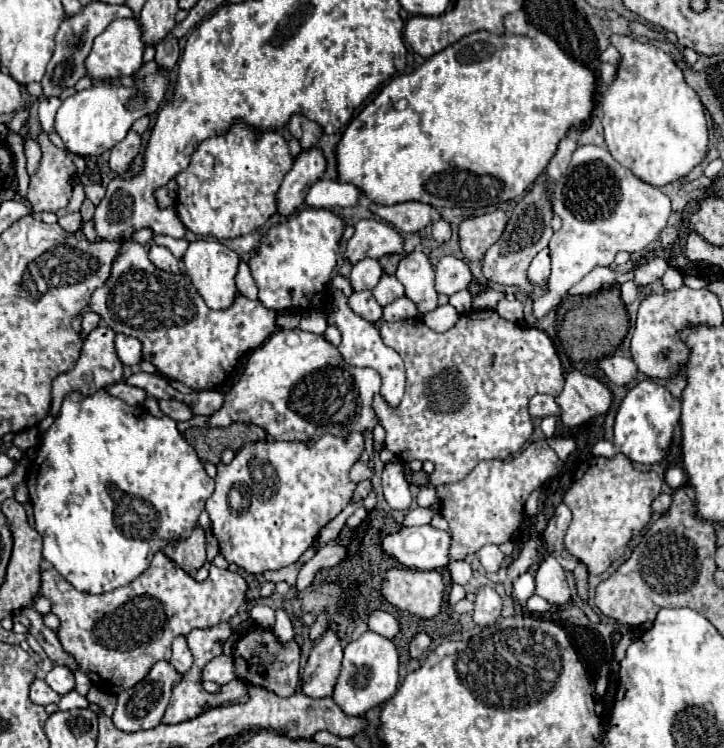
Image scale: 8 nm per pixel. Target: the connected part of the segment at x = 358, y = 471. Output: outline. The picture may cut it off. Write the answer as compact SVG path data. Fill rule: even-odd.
M356 462L352 468L350 468L350 480L354 482L354 484L358 484L360 480L370 480L372 478L372 470L368 468L368 464L364 464L364 462Z

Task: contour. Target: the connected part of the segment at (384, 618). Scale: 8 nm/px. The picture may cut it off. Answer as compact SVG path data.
M376 610L376 612L372 612L370 614L370 618L368 618L368 628L372 630L372 632L376 632L376 634L380 634L380 636L384 636L384 638L394 638L396 634L398 634L398 620L392 616L392 614L388 614L388 612L382 612L382 610Z

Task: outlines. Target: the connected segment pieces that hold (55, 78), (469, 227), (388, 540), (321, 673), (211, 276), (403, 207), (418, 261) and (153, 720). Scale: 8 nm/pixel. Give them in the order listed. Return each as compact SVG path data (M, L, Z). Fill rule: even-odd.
M92 2L88 4L78 16L68 18L62 22L58 34L56 34L56 50L48 62L46 74L42 78L42 96L50 98L50 96L60 96L60 92L68 86L74 86L82 76L86 76L86 66L84 60L92 48L92 40L102 34L106 30L106 26L114 20L122 20L122 18L132 18L136 16L126 4L122 6L112 6L112 4L104 4L104 2Z
M502 210L464 220L458 228L460 252L464 260L482 260L486 250L502 236L506 220L508 218Z
M434 526L400 528L382 538L382 550L410 570L436 570L448 566L450 534Z
M328 628L316 642L302 674L302 694L310 698L328 698L334 692L334 684L340 672L342 646L334 628Z
M194 240L188 244L188 248L182 256L182 270L212 310L224 310L234 302L234 298L238 294L236 284L234 284L238 262L240 262L238 254L230 248L226 248L224 244L220 244L218 240Z
M402 202L394 206L380 206L370 204L370 210L378 214L382 220L390 222L394 228L414 234L424 230L428 224L440 218L440 212L434 206L422 204L422 202Z
M414 250L404 256L398 264L396 278L404 284L406 296L418 304L422 316L438 306L438 292L434 290L434 268L424 252Z
M166 660L156 662L142 682L138 682L136 686L118 694L118 704L116 704L116 710L112 716L114 726L124 732L138 732L138 730L156 728L162 722L162 716L164 716L166 706L170 702L172 688L176 682L180 682L180 678L182 678L182 674L170 662L166 662Z

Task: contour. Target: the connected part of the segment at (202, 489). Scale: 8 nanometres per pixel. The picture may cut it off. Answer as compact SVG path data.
M98 390L94 396L82 396L78 392L66 396L66 400L62 402L60 416L54 420L54 424L42 436L42 442L40 442L40 448L38 448L34 464L28 466L26 486L30 490L30 500L32 500L32 506L34 506L36 532L44 540L44 560L50 562L76 590L86 592L86 594L112 592L112 590L116 590L120 586L130 584L134 578L138 578L150 566L150 560L152 560L152 556L156 552L164 550L164 546L174 542L174 540L190 536L190 532L198 524L198 516L204 510L206 500L214 492L214 480L206 474L206 470L204 470L202 462L198 460L194 448L176 430L176 422L172 418L168 418L168 416L154 418L144 408L128 406L126 402L106 394L106 390Z

